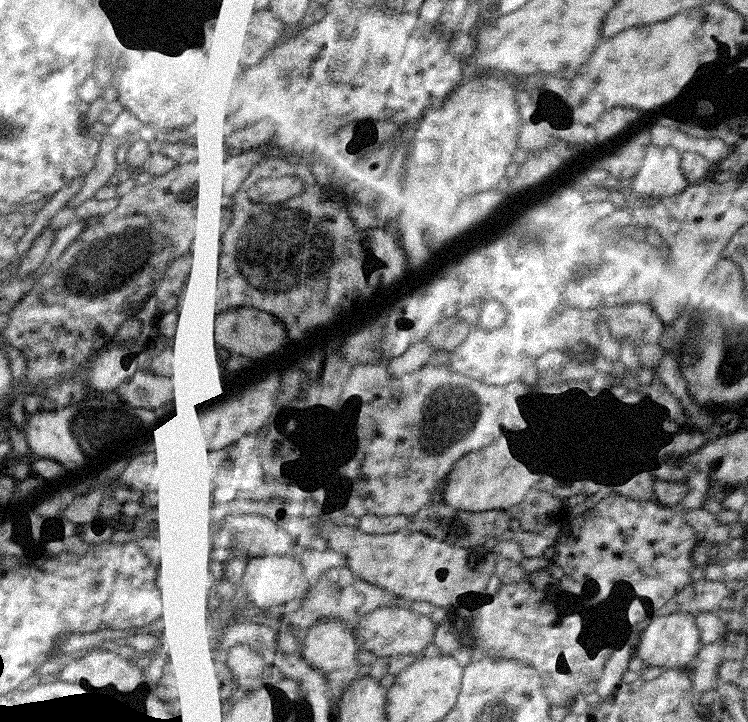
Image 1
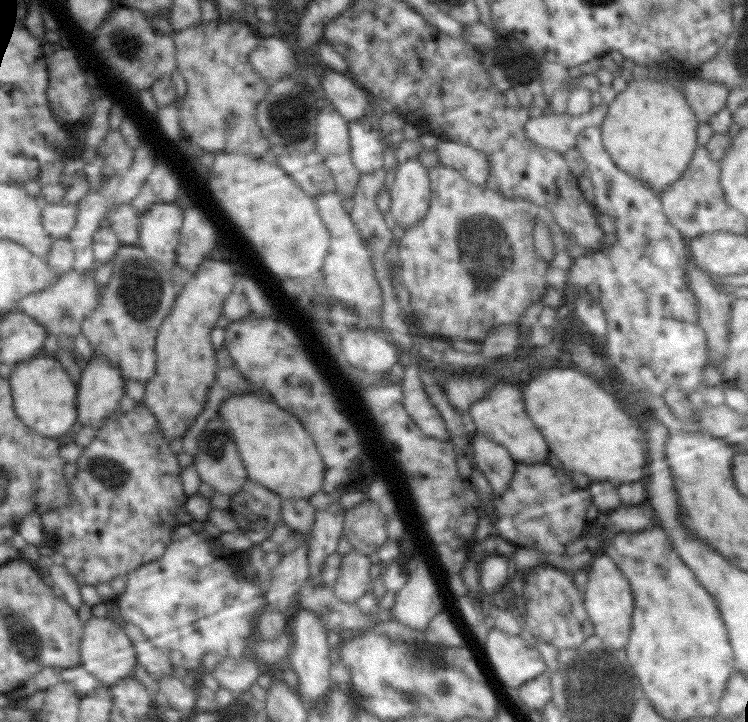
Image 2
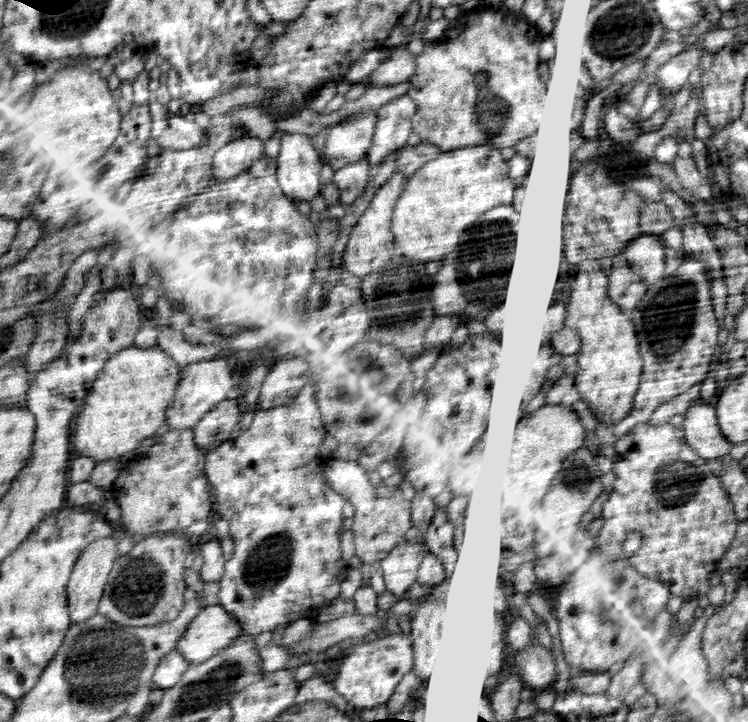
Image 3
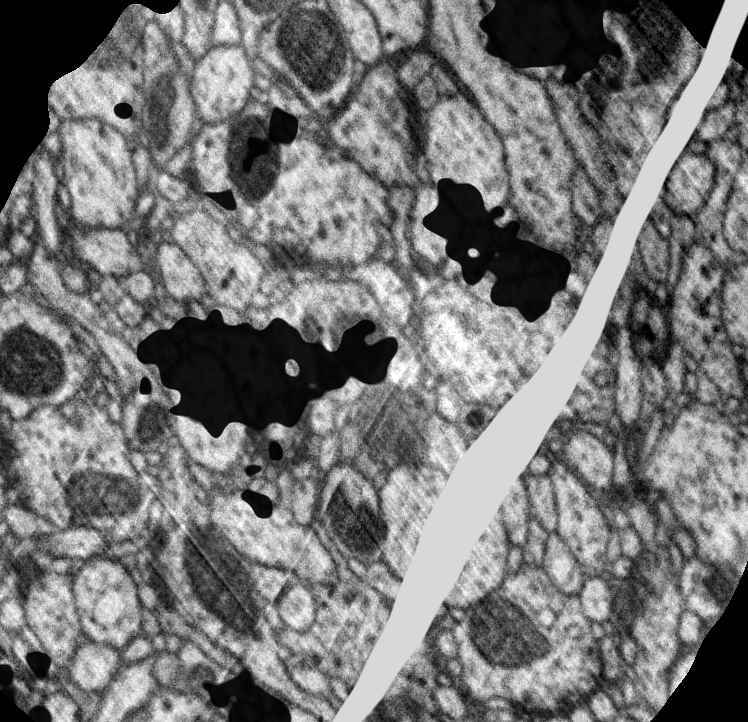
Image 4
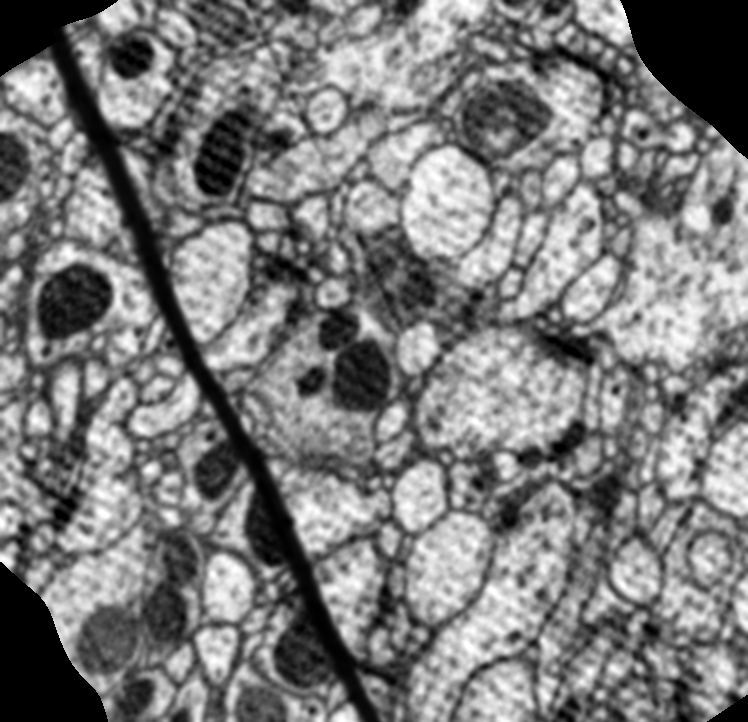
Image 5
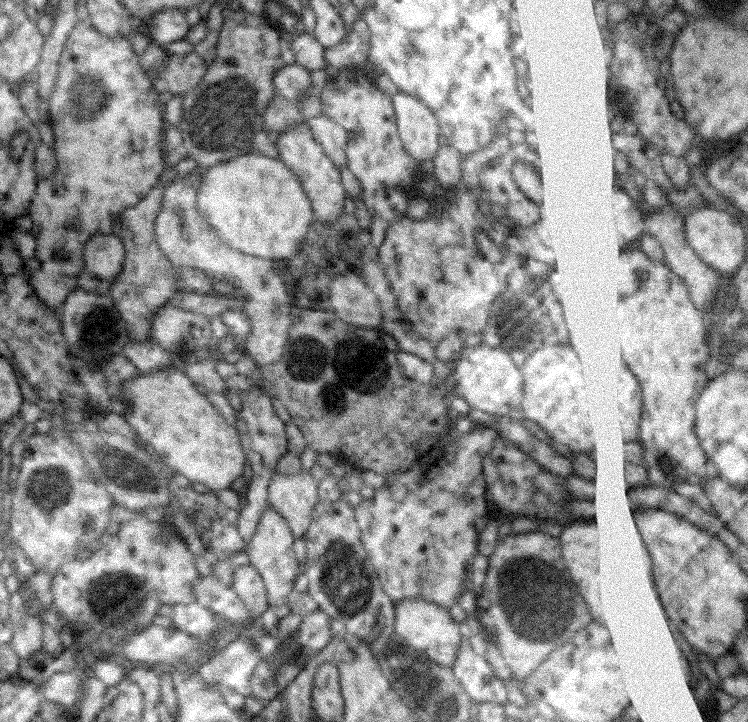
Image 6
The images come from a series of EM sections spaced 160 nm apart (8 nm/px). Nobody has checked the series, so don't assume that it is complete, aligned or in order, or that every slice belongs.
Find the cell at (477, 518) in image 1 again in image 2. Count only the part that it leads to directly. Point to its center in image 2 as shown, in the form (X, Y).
(218, 463)

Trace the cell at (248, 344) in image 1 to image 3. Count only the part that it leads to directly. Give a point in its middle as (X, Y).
(297, 163)

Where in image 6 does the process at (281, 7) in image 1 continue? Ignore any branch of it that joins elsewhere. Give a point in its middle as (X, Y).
(721, 241)

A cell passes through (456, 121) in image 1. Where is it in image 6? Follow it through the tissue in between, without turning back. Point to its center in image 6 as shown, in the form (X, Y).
(576, 407)

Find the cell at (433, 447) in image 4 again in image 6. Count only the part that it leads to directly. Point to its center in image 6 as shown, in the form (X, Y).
(322, 179)

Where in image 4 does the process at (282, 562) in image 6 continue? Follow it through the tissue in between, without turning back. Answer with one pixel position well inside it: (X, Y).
(107, 250)

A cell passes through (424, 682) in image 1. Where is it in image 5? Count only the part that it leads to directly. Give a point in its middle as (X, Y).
(140, 76)

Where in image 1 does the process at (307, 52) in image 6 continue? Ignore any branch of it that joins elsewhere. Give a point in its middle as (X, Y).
(113, 365)

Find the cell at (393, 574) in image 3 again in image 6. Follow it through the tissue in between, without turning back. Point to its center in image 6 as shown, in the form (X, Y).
(295, 498)

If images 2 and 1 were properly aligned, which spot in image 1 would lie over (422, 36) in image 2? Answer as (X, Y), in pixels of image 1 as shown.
(48, 303)

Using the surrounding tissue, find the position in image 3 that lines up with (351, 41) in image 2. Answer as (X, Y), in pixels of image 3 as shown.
(368, 35)

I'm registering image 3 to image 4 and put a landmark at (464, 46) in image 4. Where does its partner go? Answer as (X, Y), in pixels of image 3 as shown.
(46, 468)

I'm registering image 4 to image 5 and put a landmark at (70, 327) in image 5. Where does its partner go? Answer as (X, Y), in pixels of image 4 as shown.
(37, 341)

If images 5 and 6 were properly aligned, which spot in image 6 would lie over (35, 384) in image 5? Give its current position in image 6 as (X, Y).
(173, 676)

